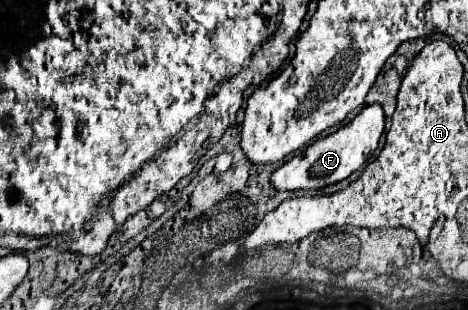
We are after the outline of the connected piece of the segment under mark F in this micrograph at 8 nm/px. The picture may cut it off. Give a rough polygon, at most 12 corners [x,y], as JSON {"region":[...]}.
{"region":[[366,105],[272,173],[278,191],[340,183],[376,151],[386,115]]}

